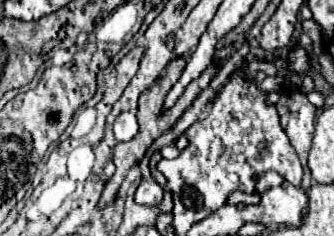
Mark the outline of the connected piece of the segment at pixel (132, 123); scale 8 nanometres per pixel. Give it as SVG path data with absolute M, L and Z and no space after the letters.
M121 112L119 118L113 124L115 140L117 142L129 142L137 134L137 118L131 112Z

